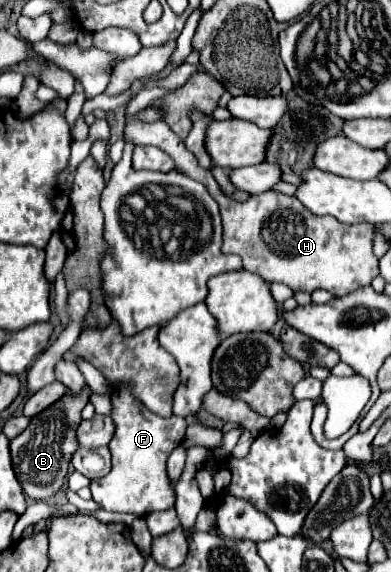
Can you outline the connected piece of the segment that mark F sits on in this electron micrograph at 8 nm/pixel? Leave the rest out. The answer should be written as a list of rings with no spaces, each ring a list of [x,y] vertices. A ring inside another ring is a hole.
[[[117,389],[111,395],[113,401],[113,421],[117,425],[113,441],[109,443],[111,451],[111,471],[91,481],[93,501],[97,501],[105,511],[115,513],[137,513],[147,515],[153,511],[165,511],[175,505],[175,489],[167,477],[167,457],[185,437],[185,419],[183,417],[159,417],[137,403],[137,399],[127,389]]]

